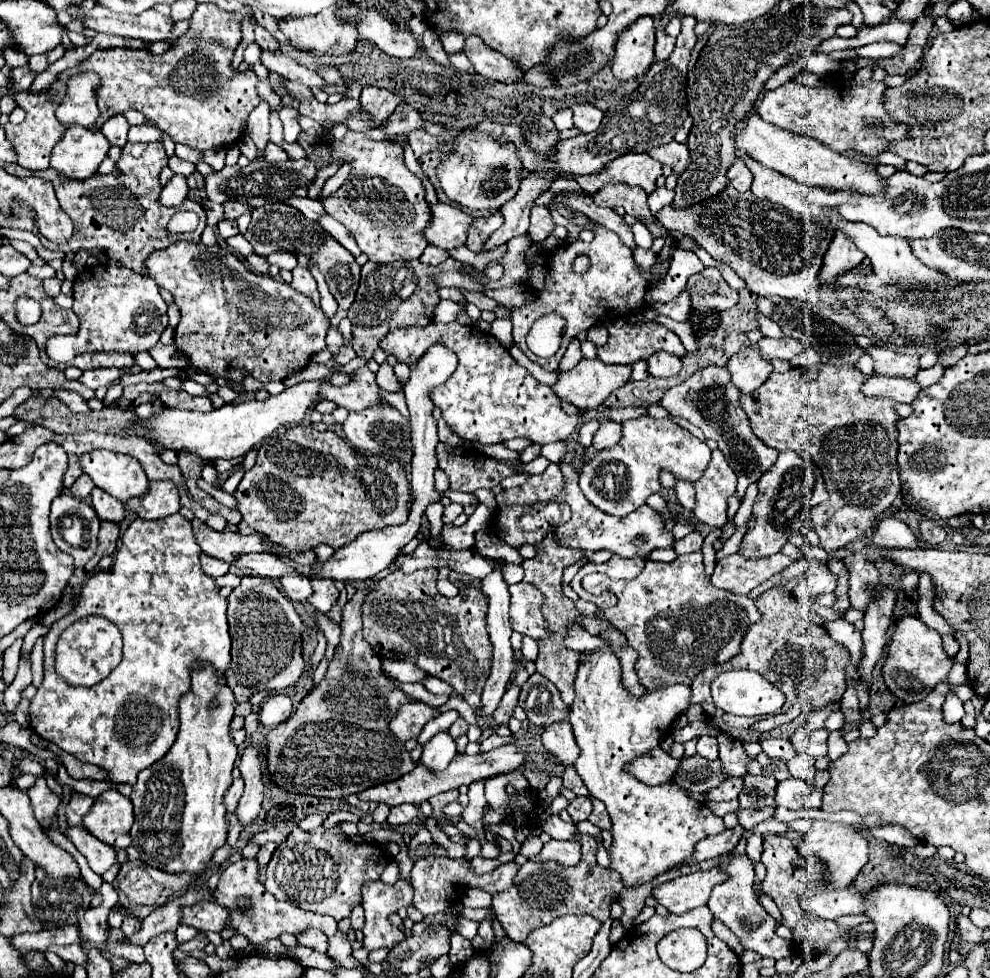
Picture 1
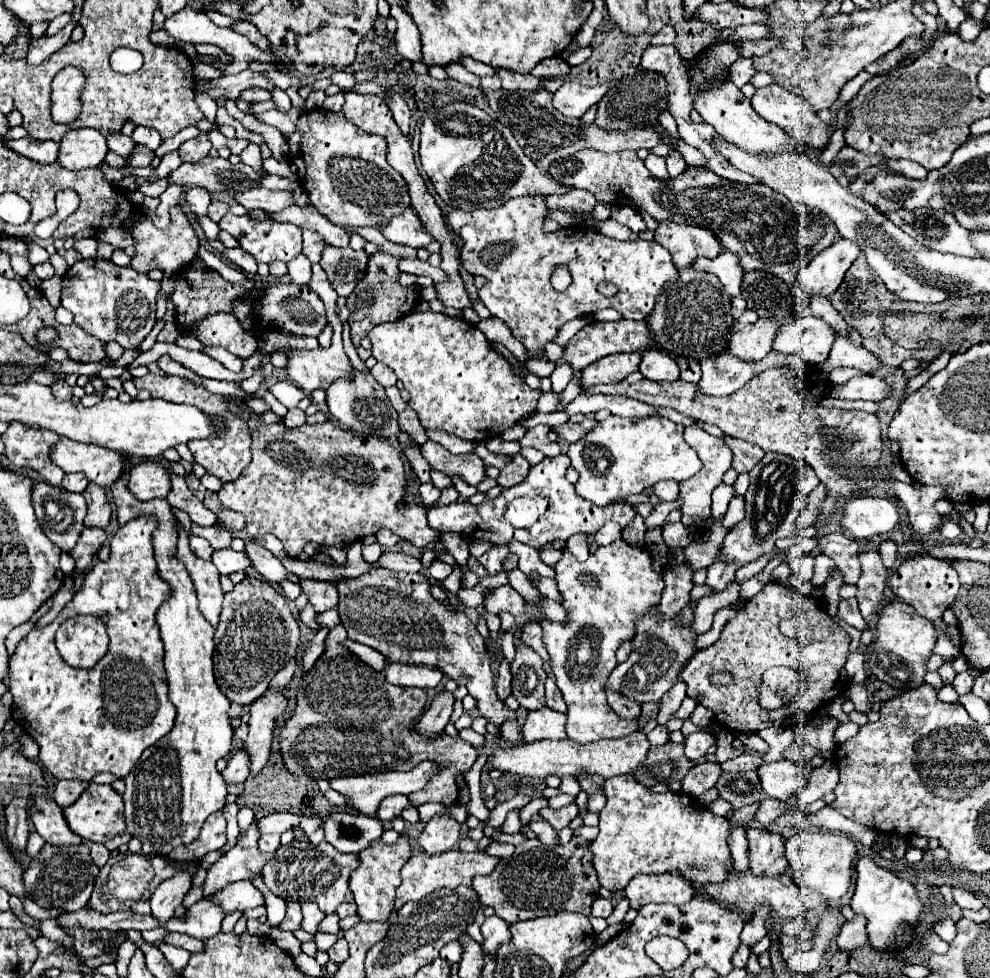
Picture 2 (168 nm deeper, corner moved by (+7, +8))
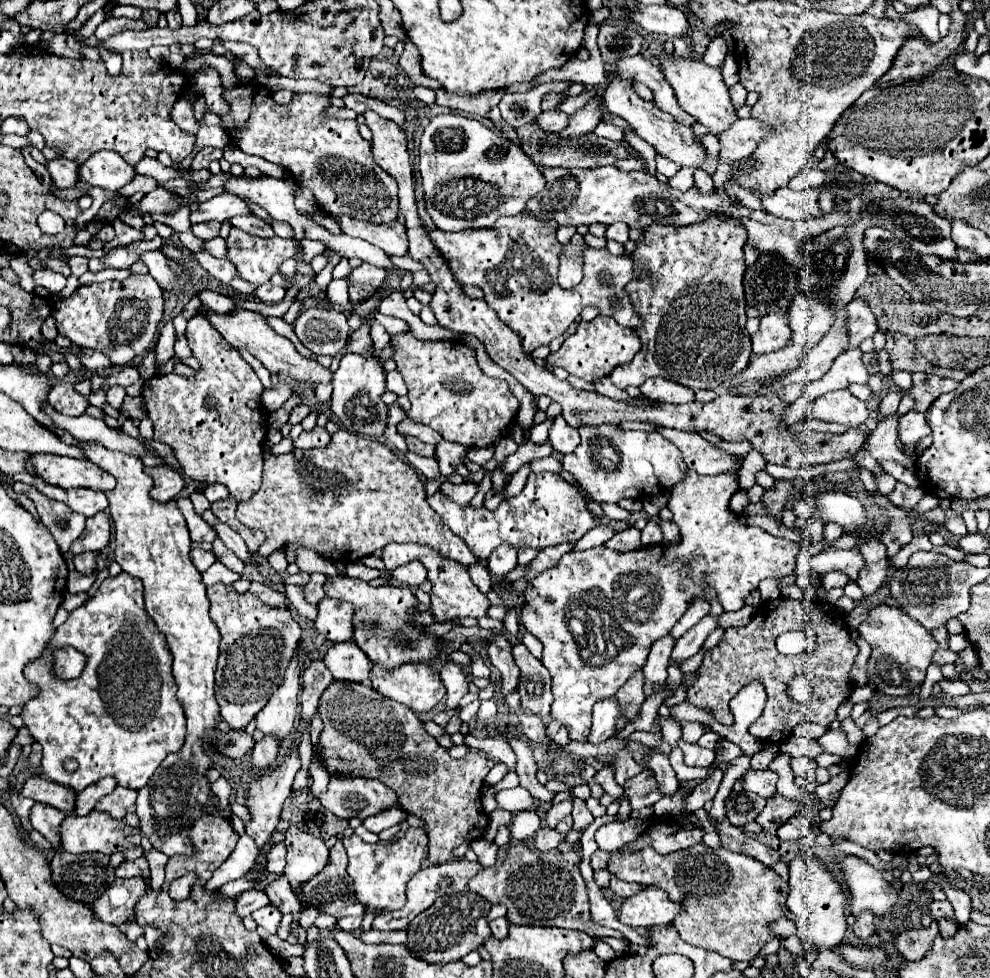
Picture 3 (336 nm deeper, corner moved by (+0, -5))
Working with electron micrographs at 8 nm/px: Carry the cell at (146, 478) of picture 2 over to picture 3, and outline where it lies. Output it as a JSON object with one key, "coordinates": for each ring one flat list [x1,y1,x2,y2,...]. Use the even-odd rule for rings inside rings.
{"coordinates":[[168,464,146,466,144,470,154,480,154,486,150,490,150,496,156,502,170,502,170,500,174,500,180,494,180,490,184,488,182,474,176,472,176,470,172,470]]}

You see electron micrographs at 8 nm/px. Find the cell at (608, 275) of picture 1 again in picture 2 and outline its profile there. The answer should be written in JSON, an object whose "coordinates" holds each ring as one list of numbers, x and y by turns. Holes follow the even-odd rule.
{"coordinates":[[517,197,507,201,505,205,497,209,477,209,473,213,467,211,449,211,445,215,447,225,453,233,457,233,463,241,461,247,461,265,465,271,473,275,483,275,487,279,485,287,479,289,479,297,483,305,489,309,489,313,497,319,501,319,513,333,515,339,519,339,533,355,531,359,541,359,539,353,543,349,543,343,553,341,557,335,557,327,579,317,579,315,593,315,599,309,611,307,619,311,625,319,645,319,653,307,657,295,663,291,663,287,671,281,677,281,677,269,671,263,669,253,655,241,615,241,609,239,597,231,591,229,559,229,549,235,533,235,533,197],[557,263,569,265,573,283,563,293,555,291,551,287,551,271],[601,281,615,283,619,287,619,293,615,297,605,297,597,291,597,285]]}

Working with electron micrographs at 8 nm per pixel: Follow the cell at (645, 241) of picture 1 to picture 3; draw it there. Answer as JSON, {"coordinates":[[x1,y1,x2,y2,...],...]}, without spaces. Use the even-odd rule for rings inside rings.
{"coordinates":[[612,224,612,226,608,226,606,238,614,238,614,240,626,244,630,240,630,228,626,224]]}

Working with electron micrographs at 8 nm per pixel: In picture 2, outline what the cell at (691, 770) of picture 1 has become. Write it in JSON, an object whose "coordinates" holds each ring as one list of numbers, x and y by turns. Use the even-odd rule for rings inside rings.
{"coordinates":[[665,743,661,747,651,747,647,751,645,763,633,773,633,777,647,787,657,783,683,781,693,763,683,753,683,743]]}

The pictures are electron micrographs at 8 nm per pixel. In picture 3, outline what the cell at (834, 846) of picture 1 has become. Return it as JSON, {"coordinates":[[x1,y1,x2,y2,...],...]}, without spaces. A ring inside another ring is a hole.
{"coordinates":[[796,856,790,862,790,894,786,900,788,910,796,916,798,924,798,936,802,938,804,952,812,946,816,948,834,948,844,940,844,934,848,930,846,924,846,908,848,908,848,896,842,890,842,886,836,882,834,874,826,868,822,860,816,856]]}

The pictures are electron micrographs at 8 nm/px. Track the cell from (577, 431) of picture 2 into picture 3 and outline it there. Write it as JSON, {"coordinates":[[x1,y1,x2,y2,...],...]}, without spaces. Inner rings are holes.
{"coordinates":[[558,416,550,428,548,440,556,452,568,454,568,452,574,452,574,448,580,444,580,434,576,428,566,424,566,420,562,416]]}

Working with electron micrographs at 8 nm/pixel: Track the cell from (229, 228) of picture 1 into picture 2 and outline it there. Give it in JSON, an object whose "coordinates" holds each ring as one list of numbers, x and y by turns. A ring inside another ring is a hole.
{"coordinates":[[233,213,223,215,219,227,229,231,257,263,271,263,271,261,291,261,301,253,301,229,293,223,277,223,277,221,253,221,249,215,237,217]]}

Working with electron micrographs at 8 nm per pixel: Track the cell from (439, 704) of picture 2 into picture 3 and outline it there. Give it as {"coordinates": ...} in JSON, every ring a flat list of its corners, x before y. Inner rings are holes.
{"coordinates":[[448,662,440,670,440,678,448,690,446,692,446,710,454,710,458,702,462,700,462,696,468,692,468,676,460,666,456,666,454,662]]}

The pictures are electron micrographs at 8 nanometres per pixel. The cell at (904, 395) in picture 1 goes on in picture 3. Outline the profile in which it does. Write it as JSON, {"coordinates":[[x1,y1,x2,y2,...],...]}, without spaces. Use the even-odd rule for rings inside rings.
{"coordinates":[[848,390,828,392,812,402,812,416,818,420,846,424,848,428,860,426,868,418,866,402,852,396]]}

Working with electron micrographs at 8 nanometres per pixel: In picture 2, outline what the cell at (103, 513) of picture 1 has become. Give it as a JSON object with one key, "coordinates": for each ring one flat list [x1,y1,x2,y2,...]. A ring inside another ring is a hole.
{"coordinates":[[89,483,83,497,87,499,85,527,101,527,101,529,105,529,109,525,109,519,111,519,111,507,107,503,105,491,99,485]]}

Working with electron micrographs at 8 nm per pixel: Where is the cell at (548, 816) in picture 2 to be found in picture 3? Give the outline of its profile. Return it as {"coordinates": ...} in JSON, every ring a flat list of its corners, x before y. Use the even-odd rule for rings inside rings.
{"coordinates":[[540,828,540,832,536,834,536,840,534,840,534,846,540,852,548,852,548,850,558,848,558,844,562,840,564,840,564,834,558,832,556,828]]}

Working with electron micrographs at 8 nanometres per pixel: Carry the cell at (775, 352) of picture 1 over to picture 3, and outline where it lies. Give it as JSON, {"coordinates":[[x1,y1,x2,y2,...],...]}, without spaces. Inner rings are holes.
{"coordinates":[[854,298,846,306,846,312,848,312,846,332,848,332,848,350,850,350,850,348,858,348,866,338,872,338,878,326,868,304,858,298]]}

